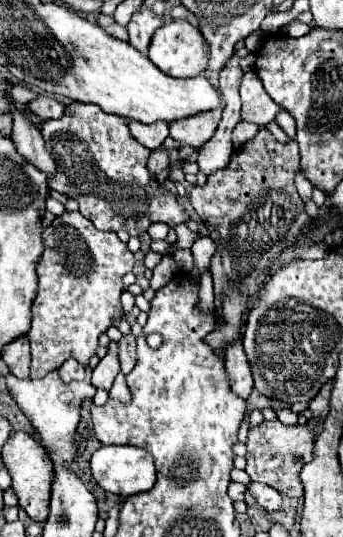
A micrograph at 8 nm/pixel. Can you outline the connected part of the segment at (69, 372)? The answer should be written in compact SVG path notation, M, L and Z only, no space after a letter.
M67 359L61 367L59 367L59 375L63 381L83 381L85 377L85 369L83 365L79 365L75 359Z

